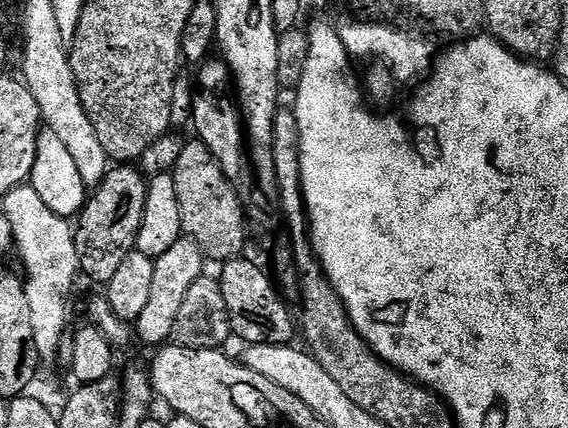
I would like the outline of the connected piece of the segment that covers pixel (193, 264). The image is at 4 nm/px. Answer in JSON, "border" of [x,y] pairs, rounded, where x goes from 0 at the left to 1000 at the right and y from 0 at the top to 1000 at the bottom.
{"border":[[[322,551],[289,589],[289,598],[271,605],[268,626],[268,673],[261,680],[261,703],[254,729],[246,729],[239,755],[239,790],[259,799],[264,813],[276,813],[298,801],[303,792],[303,757],[310,757],[310,736],[331,692],[331,673],[345,664],[349,650],[357,647],[356,612],[359,596],[356,582],[336,556]]]}

